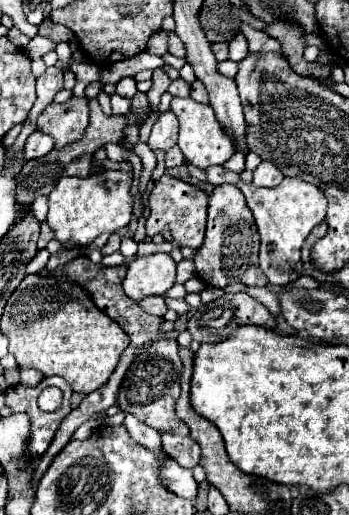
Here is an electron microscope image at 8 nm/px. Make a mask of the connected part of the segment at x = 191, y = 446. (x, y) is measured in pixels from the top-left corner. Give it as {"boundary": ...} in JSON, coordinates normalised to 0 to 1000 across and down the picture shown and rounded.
{"boundary":[[[458,837],[458,852],[464,852],[464,868],[481,883],[493,883],[493,891],[533,907],[550,911],[567,903],[573,895],[573,864],[550,852],[550,849],[510,849],[499,841],[470,841]]]}

